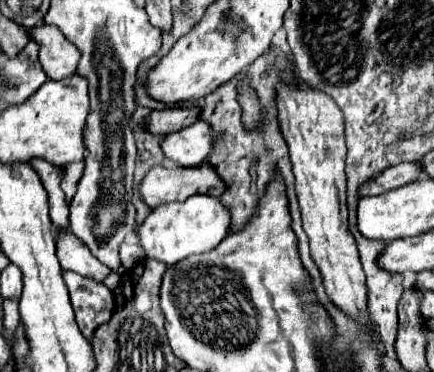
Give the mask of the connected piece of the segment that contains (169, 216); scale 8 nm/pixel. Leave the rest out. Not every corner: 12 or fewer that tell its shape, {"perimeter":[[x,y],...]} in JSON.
{"perimeter":[[216,196],[154,208],[146,258],[176,264],[214,250],[230,210]]}

